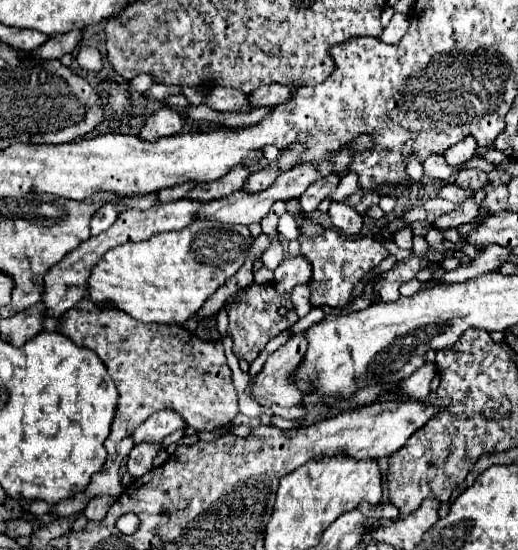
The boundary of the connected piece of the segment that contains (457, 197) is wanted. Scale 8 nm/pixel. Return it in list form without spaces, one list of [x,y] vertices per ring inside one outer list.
[[[448,183],[448,185],[444,185],[444,187],[440,189],[440,197],[444,197],[444,199],[448,199],[448,201],[453,203],[461,203],[470,196],[470,191],[458,189],[458,187],[452,185],[452,183]]]

